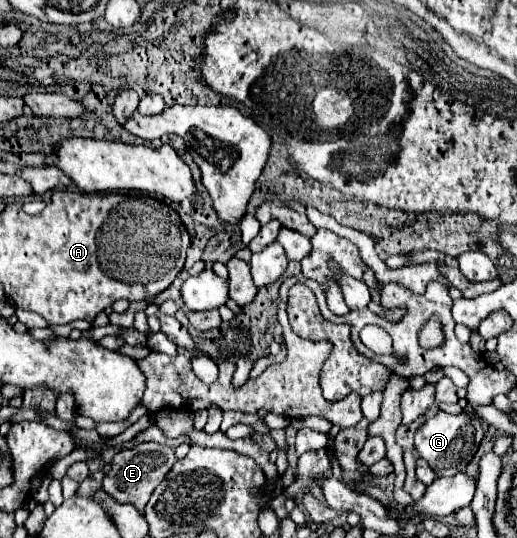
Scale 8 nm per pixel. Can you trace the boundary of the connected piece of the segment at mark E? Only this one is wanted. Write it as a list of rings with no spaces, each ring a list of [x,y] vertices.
[[[149,441],[149,443],[141,443],[133,449],[127,451],[119,451],[113,455],[111,459],[111,471],[103,477],[101,487],[105,493],[109,493],[109,497],[113,497],[117,503],[131,503],[139,513],[143,513],[153,489],[165,479],[165,475],[169,473],[169,469],[175,463],[175,453],[171,447],[165,447],[161,443]]]

